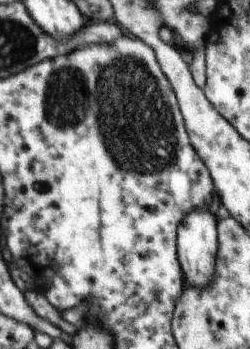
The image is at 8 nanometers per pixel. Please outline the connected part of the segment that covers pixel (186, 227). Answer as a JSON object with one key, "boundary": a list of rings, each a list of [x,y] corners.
{"boundary":[[[197,207],[190,213],[186,214],[186,217],[179,222],[176,235],[177,235],[177,256],[179,264],[182,268],[185,282],[194,287],[209,287],[209,283],[213,280],[215,272],[215,257],[218,251],[217,242],[217,222],[216,217],[209,212],[208,207]]]}

